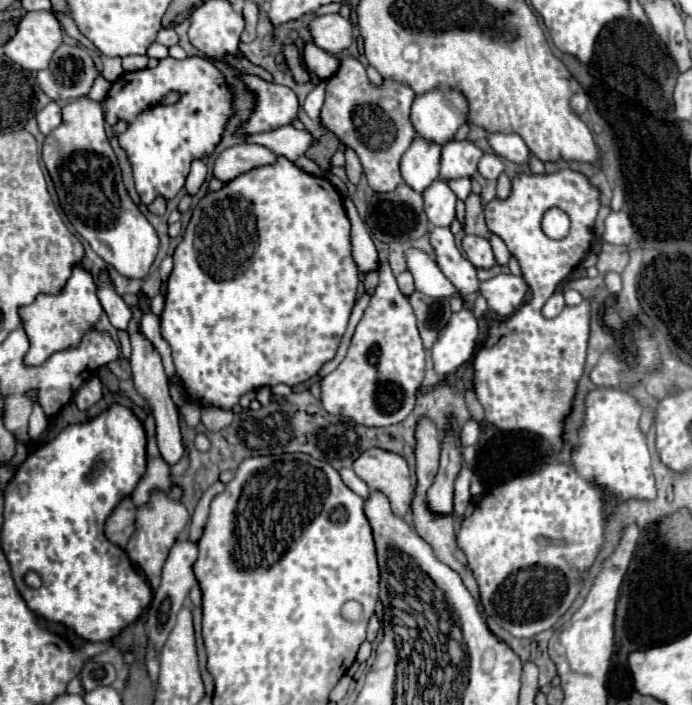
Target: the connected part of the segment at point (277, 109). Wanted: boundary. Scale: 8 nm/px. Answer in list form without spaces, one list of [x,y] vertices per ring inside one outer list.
[[[244,75],[244,81],[256,93],[258,109],[254,111],[252,119],[240,129],[240,133],[254,135],[262,131],[272,131],[298,119],[298,99],[290,87],[266,83],[260,77],[252,75]]]

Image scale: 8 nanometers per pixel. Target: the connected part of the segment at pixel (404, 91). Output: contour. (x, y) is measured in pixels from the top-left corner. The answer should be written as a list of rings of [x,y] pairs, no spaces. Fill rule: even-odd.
[[[346,57],[338,73],[328,79],[320,121],[324,127],[336,133],[344,141],[344,145],[358,151],[358,159],[362,163],[368,185],[378,193],[394,191],[402,183],[398,163],[402,153],[410,147],[410,143],[416,137],[416,131],[410,123],[410,105],[414,97],[414,89],[402,85],[400,81],[384,79],[380,87],[372,85],[364,65],[352,57]]]

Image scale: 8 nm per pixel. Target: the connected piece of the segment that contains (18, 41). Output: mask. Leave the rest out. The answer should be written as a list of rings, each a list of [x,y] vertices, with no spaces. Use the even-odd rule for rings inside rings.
[[[28,11],[16,35],[6,43],[6,57],[28,71],[46,69],[52,53],[62,45],[62,25],[52,11]]]

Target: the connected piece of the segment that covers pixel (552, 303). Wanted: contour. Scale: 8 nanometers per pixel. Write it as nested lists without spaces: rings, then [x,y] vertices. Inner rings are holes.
[[[554,293],[554,295],[546,301],[546,305],[542,307],[542,315],[544,315],[546,319],[552,319],[552,317],[560,315],[562,309],[564,309],[564,297],[562,297],[562,293]]]

